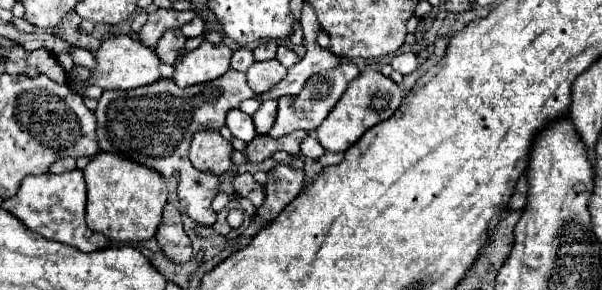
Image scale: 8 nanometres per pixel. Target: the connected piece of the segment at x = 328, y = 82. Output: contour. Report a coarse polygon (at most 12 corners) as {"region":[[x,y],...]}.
{"region":[[354,62],[314,74],[298,96],[278,100],[280,138],[316,130],[360,74]]}

